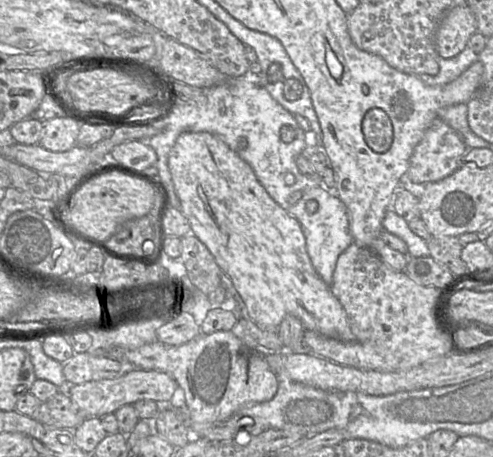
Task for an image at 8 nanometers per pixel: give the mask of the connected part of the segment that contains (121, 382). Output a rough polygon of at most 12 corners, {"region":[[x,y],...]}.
{"region":[[127,368],[114,379],[76,384],[68,395],[101,418],[140,400],[169,405],[167,373]]}

